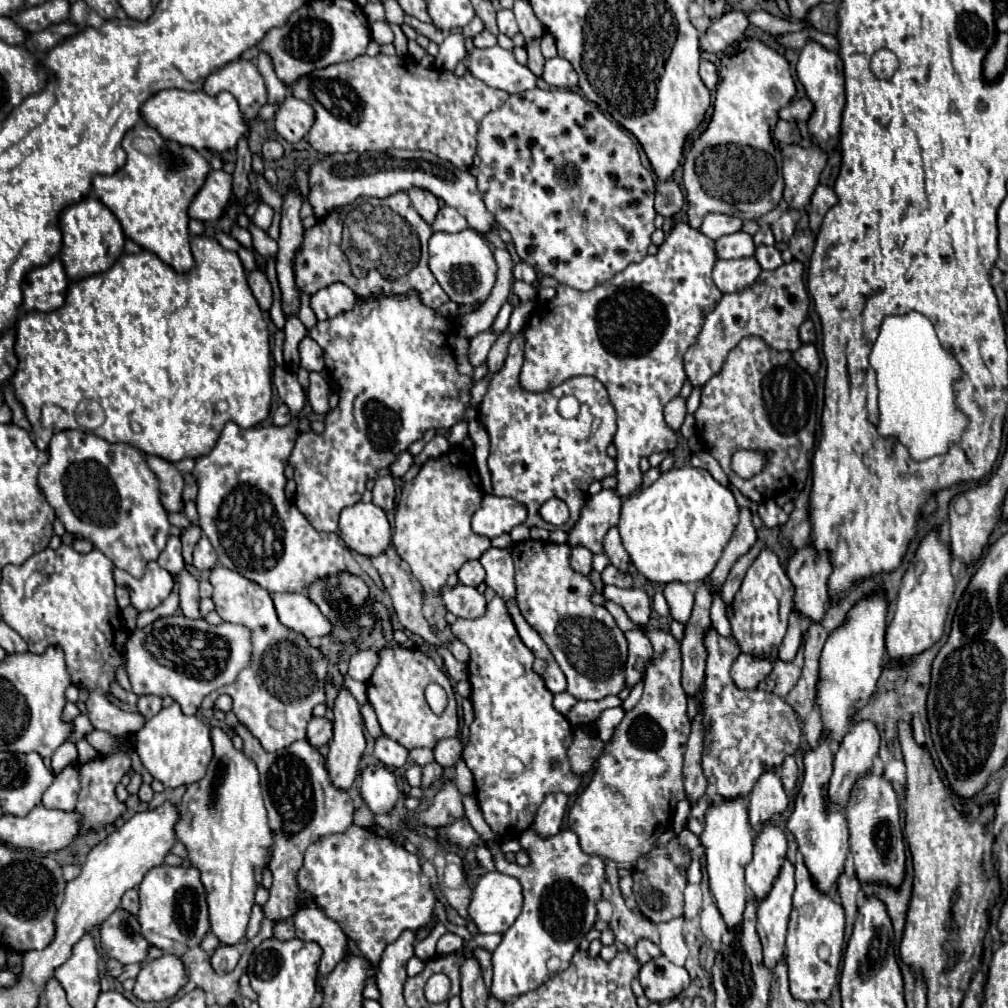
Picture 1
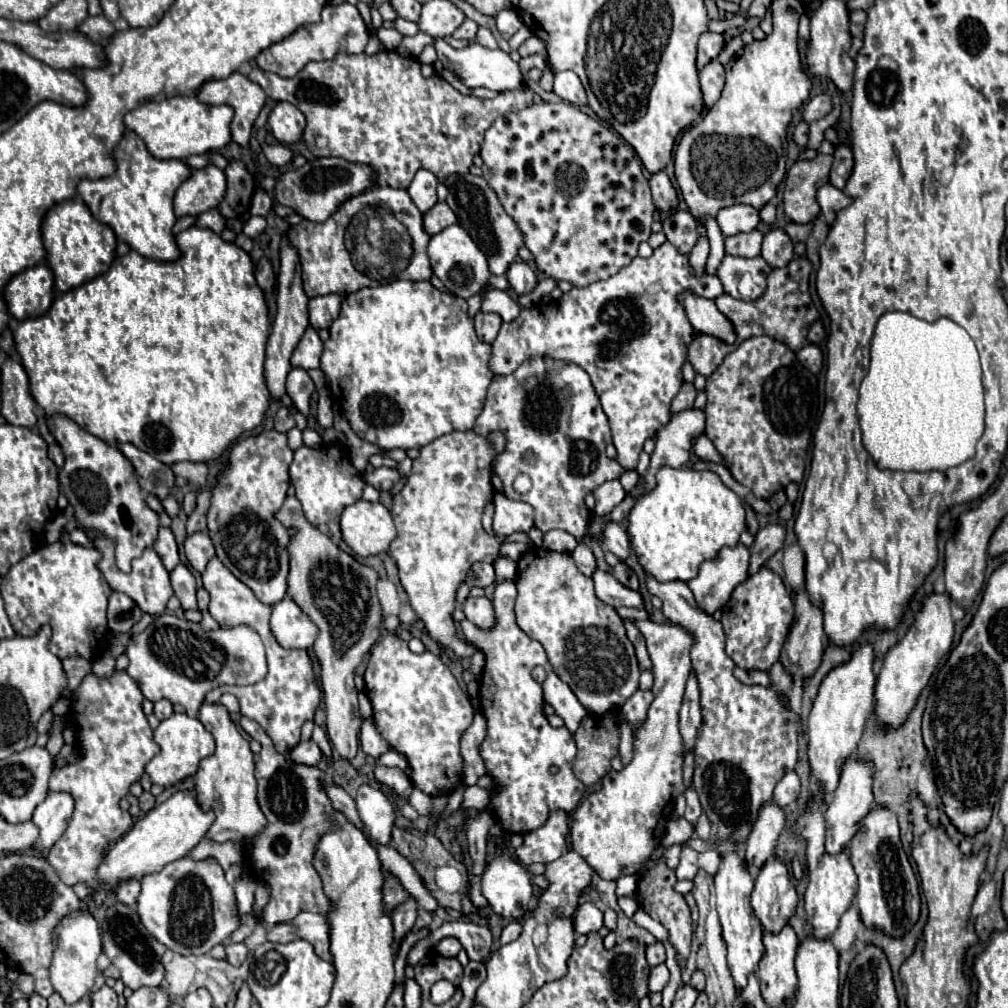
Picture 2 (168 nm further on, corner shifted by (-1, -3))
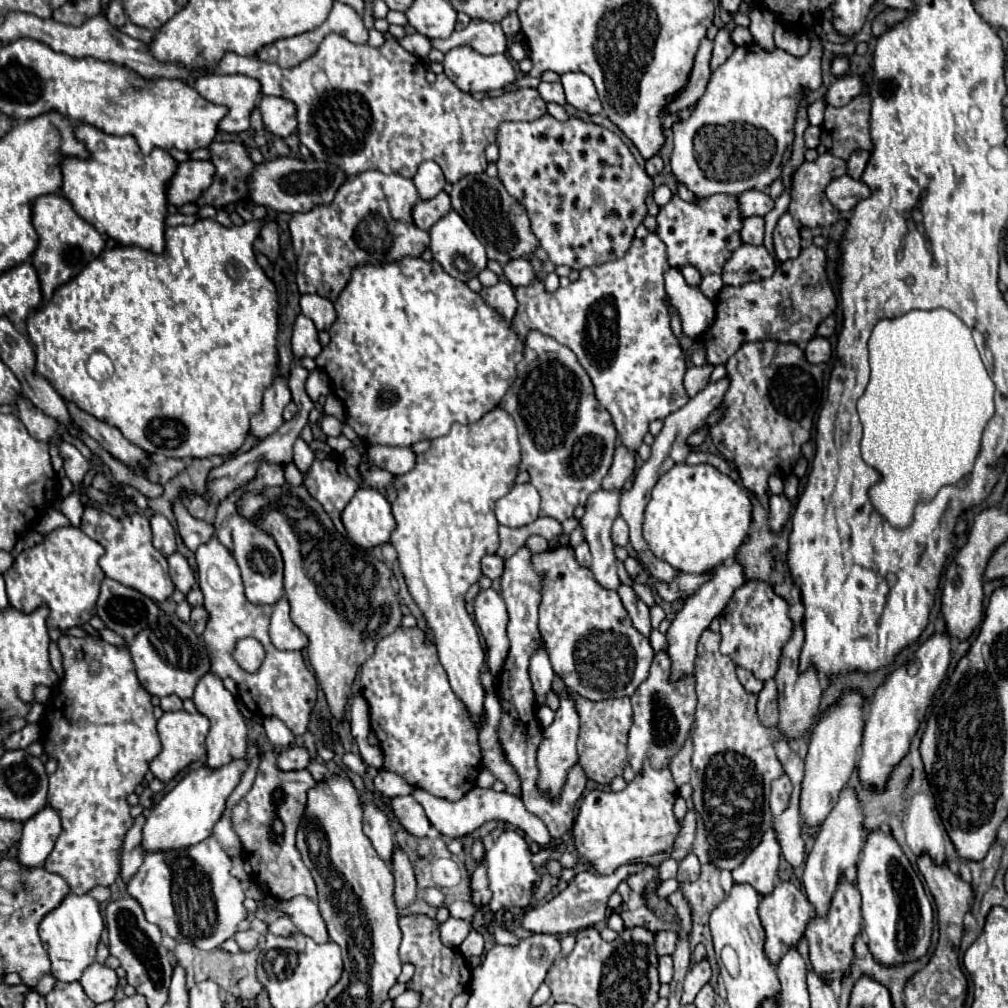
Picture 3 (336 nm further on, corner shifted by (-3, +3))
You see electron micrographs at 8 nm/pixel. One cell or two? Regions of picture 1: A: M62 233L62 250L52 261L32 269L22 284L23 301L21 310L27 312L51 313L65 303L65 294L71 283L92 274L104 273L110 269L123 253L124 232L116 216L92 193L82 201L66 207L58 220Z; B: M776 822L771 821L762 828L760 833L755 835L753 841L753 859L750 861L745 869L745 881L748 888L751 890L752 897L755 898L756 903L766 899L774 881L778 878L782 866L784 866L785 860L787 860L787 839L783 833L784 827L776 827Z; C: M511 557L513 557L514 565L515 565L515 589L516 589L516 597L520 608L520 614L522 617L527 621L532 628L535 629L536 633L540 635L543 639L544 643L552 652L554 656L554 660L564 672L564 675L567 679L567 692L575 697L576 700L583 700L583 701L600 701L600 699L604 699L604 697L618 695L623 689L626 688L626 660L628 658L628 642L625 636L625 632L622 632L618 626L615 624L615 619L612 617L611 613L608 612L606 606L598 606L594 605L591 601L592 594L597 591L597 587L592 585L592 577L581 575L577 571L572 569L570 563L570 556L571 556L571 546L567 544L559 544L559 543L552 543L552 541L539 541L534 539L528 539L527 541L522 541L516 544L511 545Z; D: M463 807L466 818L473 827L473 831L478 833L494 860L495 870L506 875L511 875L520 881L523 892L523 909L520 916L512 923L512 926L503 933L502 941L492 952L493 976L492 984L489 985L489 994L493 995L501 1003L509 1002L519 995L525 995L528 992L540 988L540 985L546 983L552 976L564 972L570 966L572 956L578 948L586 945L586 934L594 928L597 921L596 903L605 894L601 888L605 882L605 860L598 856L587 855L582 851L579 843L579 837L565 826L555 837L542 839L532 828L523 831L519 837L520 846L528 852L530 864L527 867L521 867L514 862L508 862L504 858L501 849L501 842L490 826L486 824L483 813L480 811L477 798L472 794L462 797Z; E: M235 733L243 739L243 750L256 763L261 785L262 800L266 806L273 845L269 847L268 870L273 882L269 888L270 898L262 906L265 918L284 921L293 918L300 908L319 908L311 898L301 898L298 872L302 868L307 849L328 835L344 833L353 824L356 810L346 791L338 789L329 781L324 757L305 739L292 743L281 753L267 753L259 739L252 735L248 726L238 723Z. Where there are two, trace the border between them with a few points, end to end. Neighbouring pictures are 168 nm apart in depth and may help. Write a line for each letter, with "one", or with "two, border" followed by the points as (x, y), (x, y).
A: two, border (59, 256), (65, 275), (70, 283)
B: one
C: one
D: one
E: one

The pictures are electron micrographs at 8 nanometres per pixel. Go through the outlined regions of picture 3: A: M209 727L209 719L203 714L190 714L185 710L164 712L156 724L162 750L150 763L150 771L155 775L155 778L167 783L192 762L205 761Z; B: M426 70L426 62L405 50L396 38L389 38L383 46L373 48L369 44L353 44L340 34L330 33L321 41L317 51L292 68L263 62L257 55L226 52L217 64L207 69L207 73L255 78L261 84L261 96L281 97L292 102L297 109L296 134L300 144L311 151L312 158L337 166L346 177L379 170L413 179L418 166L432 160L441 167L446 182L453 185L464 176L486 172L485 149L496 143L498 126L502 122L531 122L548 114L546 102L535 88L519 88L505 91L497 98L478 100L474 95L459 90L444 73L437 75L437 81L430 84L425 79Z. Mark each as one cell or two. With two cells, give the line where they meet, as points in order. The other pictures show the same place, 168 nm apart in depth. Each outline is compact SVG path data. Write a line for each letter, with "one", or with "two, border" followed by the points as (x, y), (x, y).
A: one
B: one

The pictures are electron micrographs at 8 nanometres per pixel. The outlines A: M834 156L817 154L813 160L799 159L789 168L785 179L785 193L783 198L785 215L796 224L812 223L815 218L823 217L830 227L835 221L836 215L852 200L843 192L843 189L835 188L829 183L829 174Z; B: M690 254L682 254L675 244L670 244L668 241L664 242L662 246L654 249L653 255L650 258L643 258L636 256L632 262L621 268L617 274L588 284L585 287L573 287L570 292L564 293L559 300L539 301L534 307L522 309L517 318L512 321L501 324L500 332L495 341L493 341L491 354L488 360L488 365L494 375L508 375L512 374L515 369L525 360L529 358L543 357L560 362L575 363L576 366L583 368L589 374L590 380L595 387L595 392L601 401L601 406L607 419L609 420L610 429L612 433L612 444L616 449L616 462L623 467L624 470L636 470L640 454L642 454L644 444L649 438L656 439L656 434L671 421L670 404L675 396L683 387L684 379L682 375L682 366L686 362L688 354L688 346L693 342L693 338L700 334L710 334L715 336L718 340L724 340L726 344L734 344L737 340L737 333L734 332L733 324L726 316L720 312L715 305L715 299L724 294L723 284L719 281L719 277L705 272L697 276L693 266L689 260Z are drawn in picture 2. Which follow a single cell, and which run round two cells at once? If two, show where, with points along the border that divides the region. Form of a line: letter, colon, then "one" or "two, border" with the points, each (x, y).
A: two, border (828, 183), (822, 184), (815, 192), (820, 216)
B: two, border (713, 300), (691, 292), (684, 293), (678, 299), (688, 321), (697, 333)

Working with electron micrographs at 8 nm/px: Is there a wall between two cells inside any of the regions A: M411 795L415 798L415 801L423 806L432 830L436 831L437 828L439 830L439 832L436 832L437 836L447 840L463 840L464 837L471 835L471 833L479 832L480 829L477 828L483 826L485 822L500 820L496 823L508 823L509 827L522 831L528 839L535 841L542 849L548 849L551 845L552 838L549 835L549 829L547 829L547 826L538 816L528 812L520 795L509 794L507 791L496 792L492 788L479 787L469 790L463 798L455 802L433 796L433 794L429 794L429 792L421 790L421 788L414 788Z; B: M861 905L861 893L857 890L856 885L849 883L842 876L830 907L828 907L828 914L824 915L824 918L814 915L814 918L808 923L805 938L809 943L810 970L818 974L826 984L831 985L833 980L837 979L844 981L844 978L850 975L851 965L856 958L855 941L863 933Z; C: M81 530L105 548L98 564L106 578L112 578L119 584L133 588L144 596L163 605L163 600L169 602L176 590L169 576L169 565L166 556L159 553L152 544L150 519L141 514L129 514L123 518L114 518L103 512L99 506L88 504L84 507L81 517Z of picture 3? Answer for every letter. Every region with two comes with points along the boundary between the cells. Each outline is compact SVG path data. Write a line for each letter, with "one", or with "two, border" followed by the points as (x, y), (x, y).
A: one
B: one
C: one

